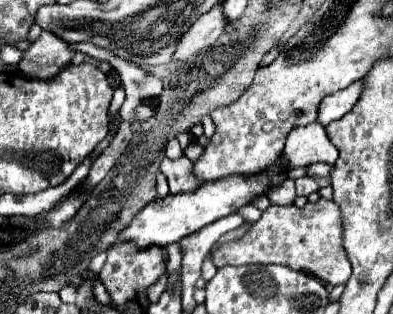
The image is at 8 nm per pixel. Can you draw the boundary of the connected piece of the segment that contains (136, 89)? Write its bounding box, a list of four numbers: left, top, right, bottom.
[72,44,162,122]

